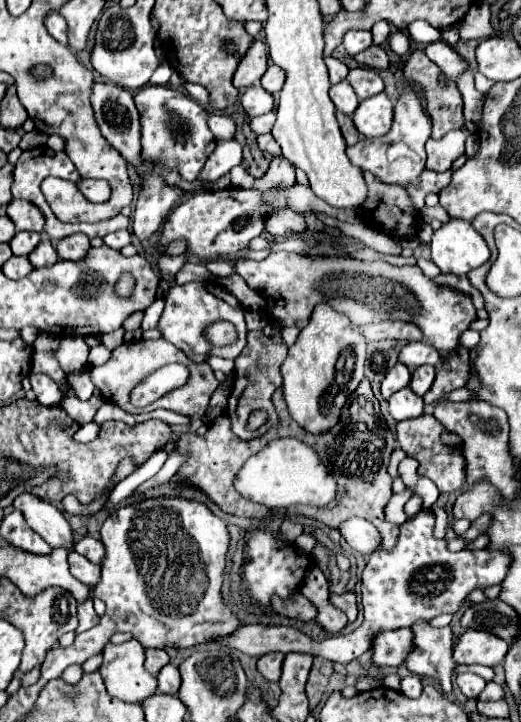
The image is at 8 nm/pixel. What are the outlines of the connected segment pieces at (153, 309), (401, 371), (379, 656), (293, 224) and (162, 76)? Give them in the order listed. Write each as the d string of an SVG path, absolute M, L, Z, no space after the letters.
M156 299L146 311L144 311L144 321L142 321L142 329L152 329L158 325L158 319L164 309L164 300Z
M396 363L396 365L388 371L386 379L382 381L382 397L384 397L384 399L390 399L392 393L404 389L404 387L410 383L410 377L412 377L412 375L410 375L408 367L402 365L402 363Z
M396 629L392 633L380 633L380 637L376 637L376 641L372 643L374 651L372 661L378 667L400 665L404 657L408 657L408 653L412 653L414 649L412 639L414 639L412 629Z
M274 213L268 219L268 233L276 239L286 239L290 233L303 233L307 230L304 217L297 213Z
M165 61L153 73L149 83L152 85L167 84L173 72L174 70L172 67L170 67L170 65L168 65L168 63Z

